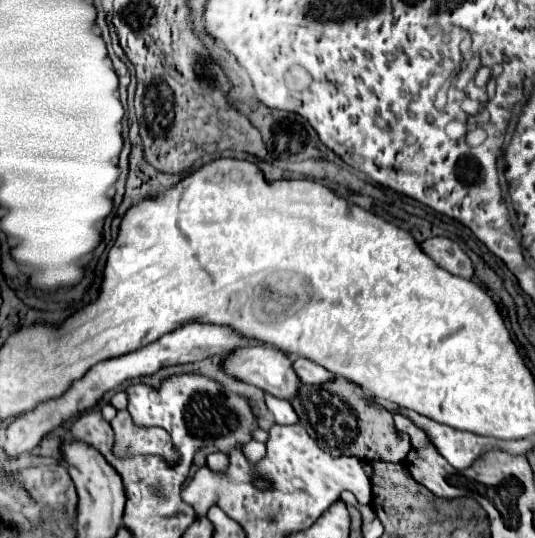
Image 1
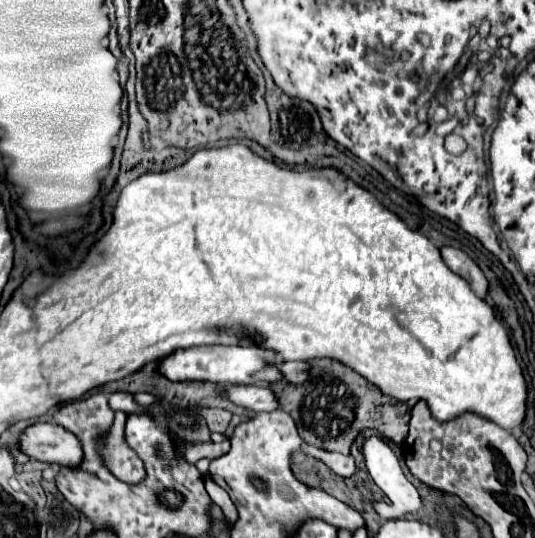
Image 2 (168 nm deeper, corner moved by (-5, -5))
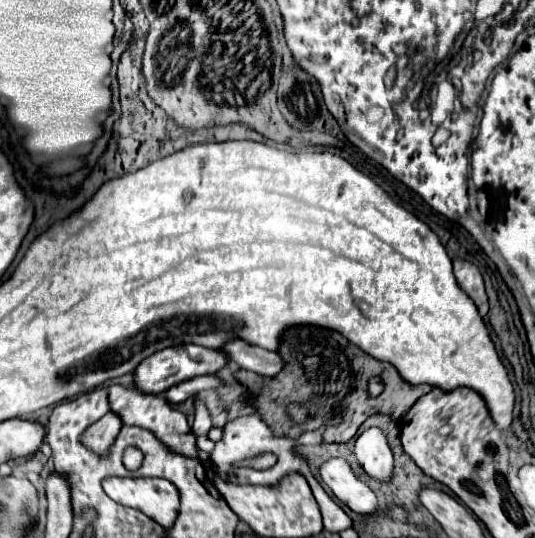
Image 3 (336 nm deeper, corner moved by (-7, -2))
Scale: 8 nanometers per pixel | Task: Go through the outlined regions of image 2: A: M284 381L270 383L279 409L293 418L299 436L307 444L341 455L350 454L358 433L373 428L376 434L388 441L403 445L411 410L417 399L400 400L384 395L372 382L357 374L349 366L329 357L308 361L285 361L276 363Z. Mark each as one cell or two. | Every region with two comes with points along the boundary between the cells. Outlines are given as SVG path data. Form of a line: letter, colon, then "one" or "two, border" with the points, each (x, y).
A: two, border (307, 361), (308, 371), (304, 380), (299, 384), (293, 384), (287, 380), (284, 381)

